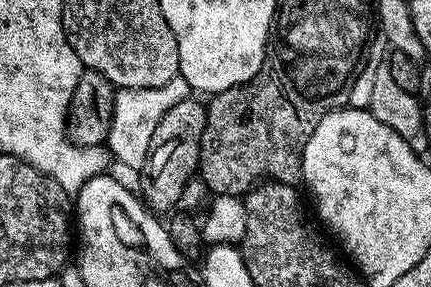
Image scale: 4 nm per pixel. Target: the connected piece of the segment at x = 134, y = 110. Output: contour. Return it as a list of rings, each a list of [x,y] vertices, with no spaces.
[[[175,77],[167,80],[167,84],[159,84],[159,88],[120,88],[113,95],[113,119],[109,125],[107,147],[110,152],[129,168],[144,169],[149,158],[151,140],[155,136],[155,128],[159,128],[159,120],[170,108],[175,108],[183,100],[191,96],[187,80]]]

